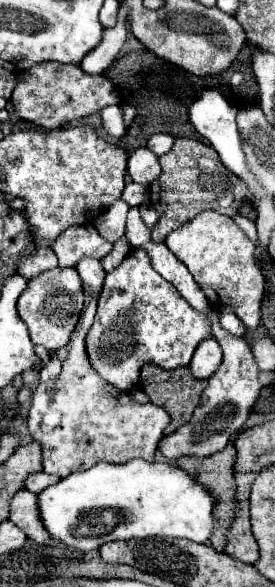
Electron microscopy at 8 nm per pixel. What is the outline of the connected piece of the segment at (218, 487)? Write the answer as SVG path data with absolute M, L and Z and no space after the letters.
M228 444L222 452L216 452L208 458L196 458L196 456L182 456L176 460L176 464L188 472L196 482L200 482L200 486L208 488L208 492L212 494L212 498L216 498L216 530L212 532L212 546L214 550L222 552L226 546L226 532L234 520L234 514L238 512L238 504L236 504L236 494L234 494L234 458L236 458L236 450L232 448L232 444Z

